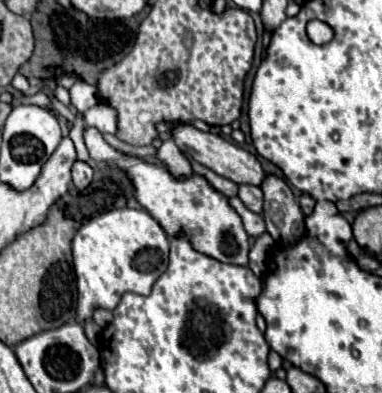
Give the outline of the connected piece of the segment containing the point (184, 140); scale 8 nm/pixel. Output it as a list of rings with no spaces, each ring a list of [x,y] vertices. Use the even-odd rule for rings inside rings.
[[[175,122],[173,128],[171,128],[171,136],[173,136],[173,142],[175,142],[187,156],[191,156],[195,162],[199,162],[199,164],[211,168],[211,170],[217,172],[219,176],[233,180],[235,184],[261,186],[261,182],[263,182],[263,178],[265,178],[265,172],[261,170],[259,160],[257,160],[253,154],[249,154],[247,150],[235,146],[233,142],[227,142],[227,140],[221,138],[219,134],[201,132],[201,130],[197,130],[195,126],[191,126],[191,124]]]

